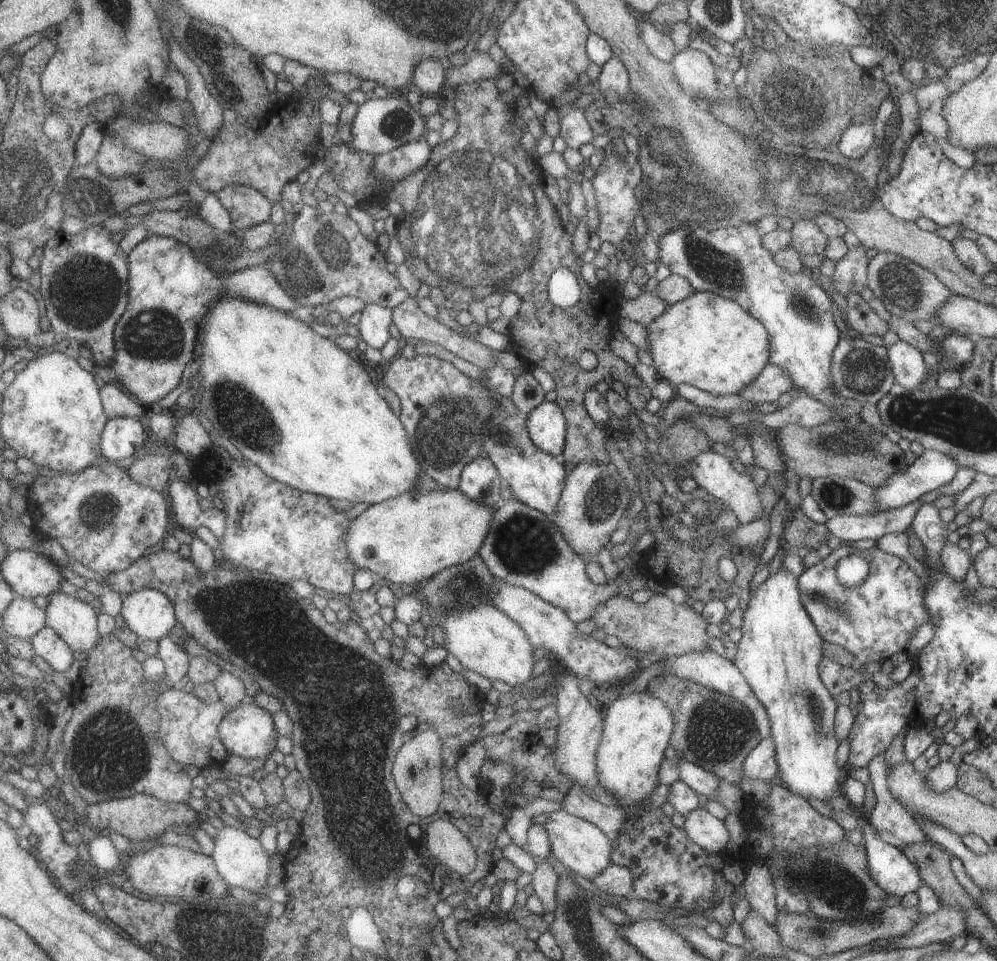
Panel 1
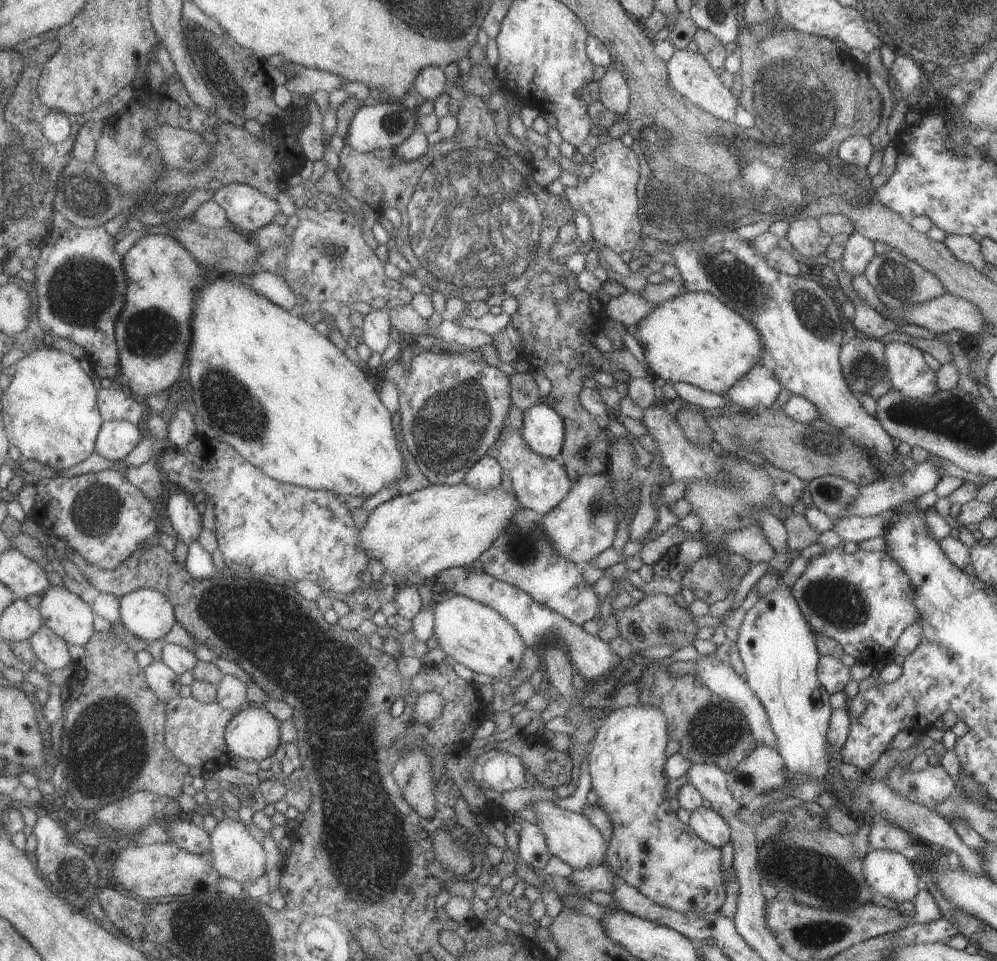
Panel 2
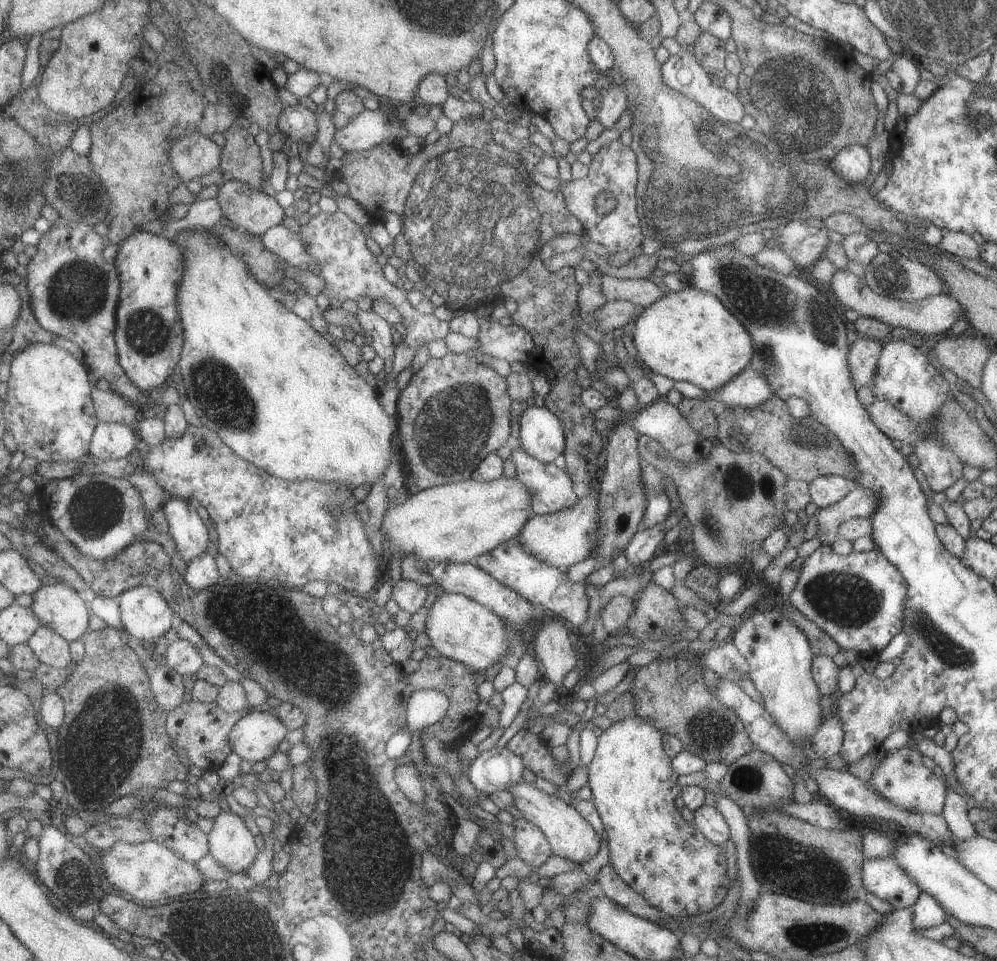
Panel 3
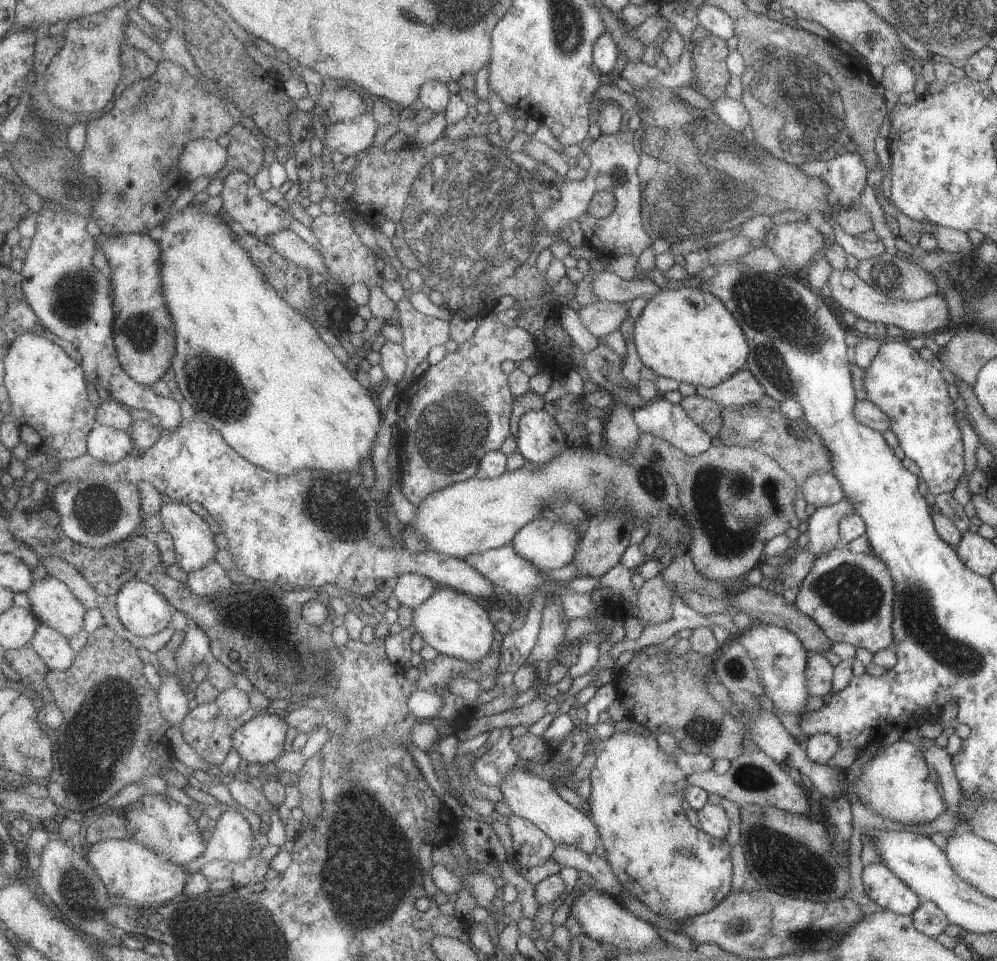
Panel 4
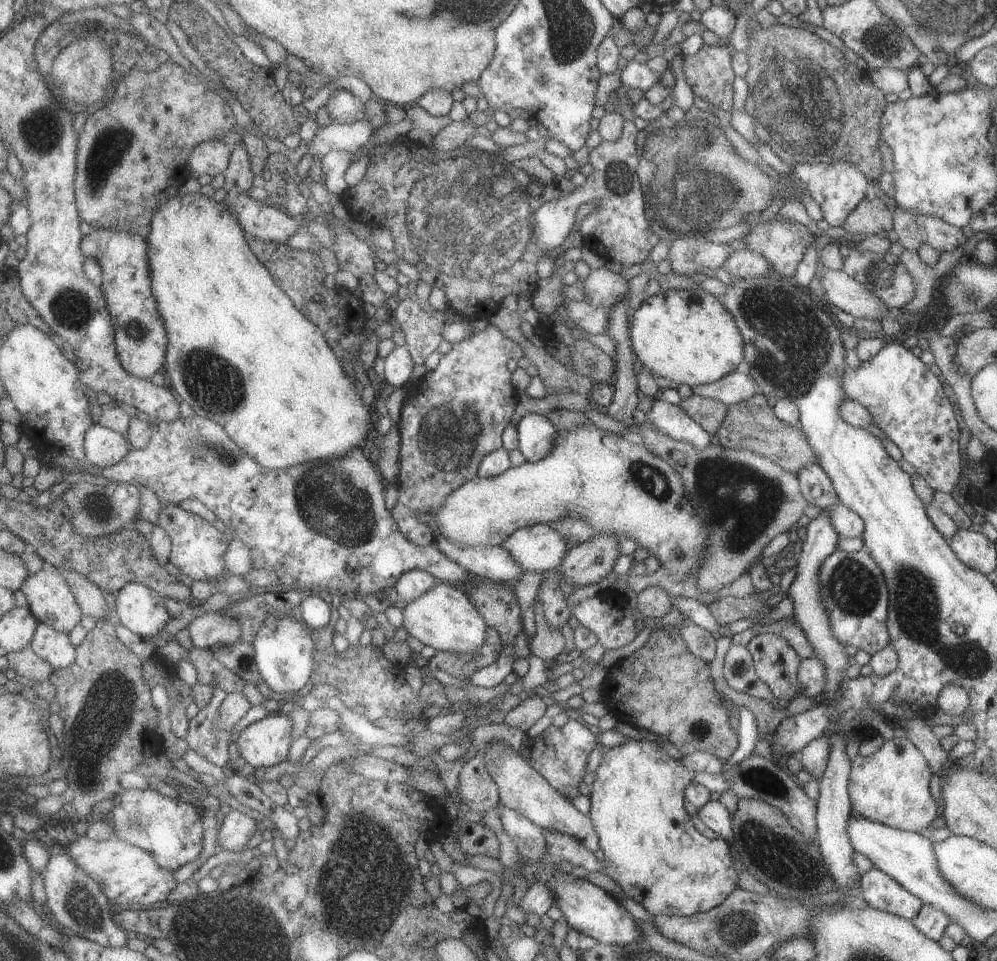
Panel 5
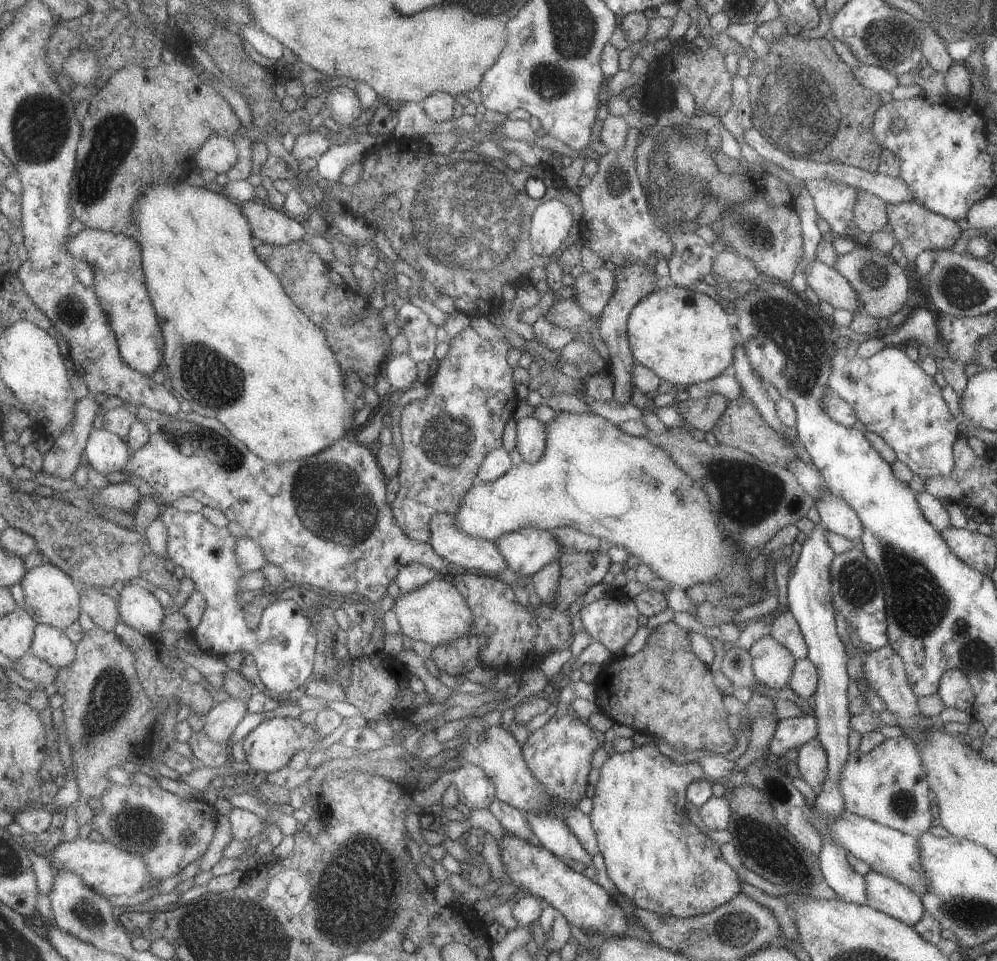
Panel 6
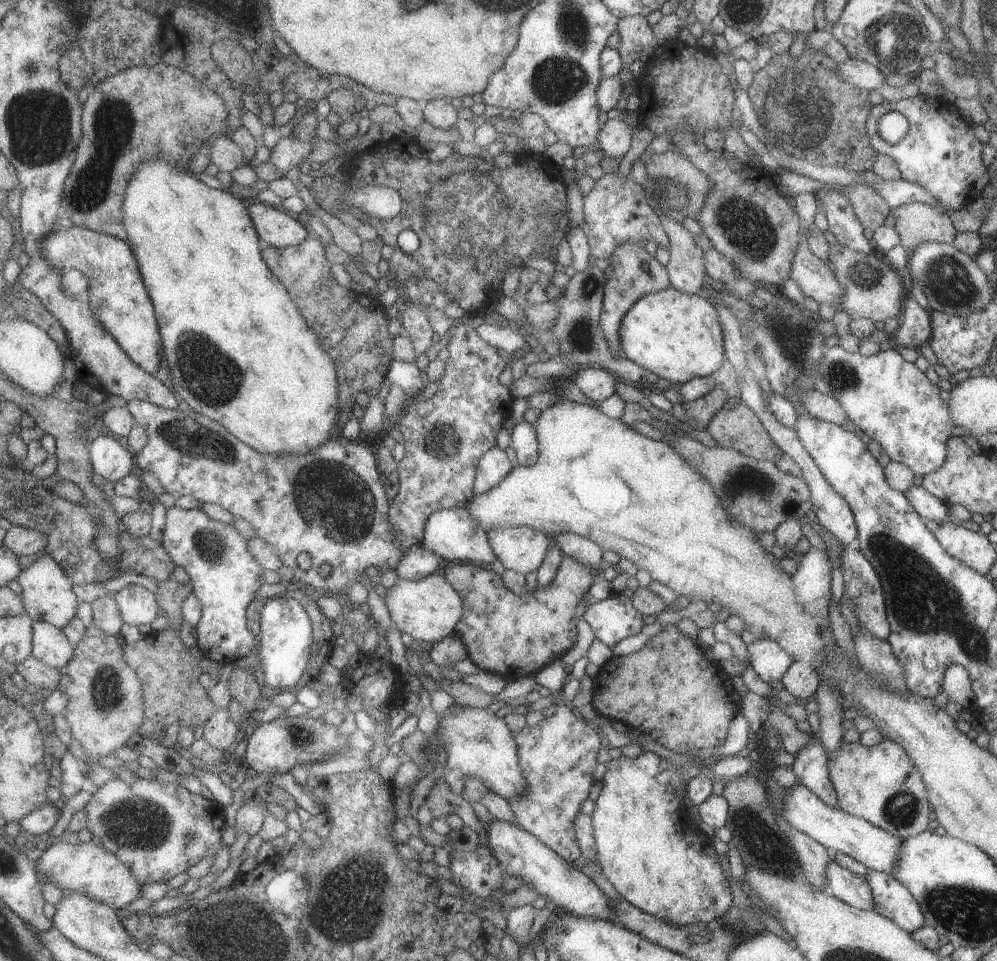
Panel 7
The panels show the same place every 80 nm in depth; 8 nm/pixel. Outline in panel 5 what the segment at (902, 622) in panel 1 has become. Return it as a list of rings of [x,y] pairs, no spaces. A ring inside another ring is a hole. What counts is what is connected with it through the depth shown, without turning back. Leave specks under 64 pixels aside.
[[[835,549],[820,566],[818,572],[818,583],[820,586],[821,600],[826,606],[826,615],[833,636],[844,645],[855,646],[856,650],[863,650],[870,656],[880,651],[889,644],[886,629],[886,610],[888,590],[881,572],[875,561],[869,556],[865,549],[859,549],[846,553]]]

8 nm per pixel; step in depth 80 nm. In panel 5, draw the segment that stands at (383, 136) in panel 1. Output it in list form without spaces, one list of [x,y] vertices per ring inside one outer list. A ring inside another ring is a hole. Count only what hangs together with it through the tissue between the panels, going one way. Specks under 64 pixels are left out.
[[[358,120],[354,123],[332,122],[327,127],[318,127],[314,137],[306,142],[308,152],[314,157],[322,157],[336,150],[352,152],[363,150],[373,134],[373,126],[369,120]]]

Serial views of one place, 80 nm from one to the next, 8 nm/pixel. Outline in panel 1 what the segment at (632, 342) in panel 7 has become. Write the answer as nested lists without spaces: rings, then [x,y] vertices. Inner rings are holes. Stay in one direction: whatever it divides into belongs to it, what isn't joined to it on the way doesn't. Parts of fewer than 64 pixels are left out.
[[[707,291],[693,292],[683,300],[667,305],[659,316],[644,327],[647,351],[657,377],[668,380],[674,387],[683,383],[715,396],[735,395],[768,363],[765,327],[738,304]]]

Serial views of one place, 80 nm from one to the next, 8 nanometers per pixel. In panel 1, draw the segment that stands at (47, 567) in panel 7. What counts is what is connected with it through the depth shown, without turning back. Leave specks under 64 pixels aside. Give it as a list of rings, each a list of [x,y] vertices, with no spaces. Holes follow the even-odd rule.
[[[57,591],[50,596],[48,606],[45,608],[48,614],[48,626],[53,627],[74,651],[89,654],[100,642],[101,634],[98,627],[99,610],[91,604],[79,600],[75,595],[70,596],[65,592]]]

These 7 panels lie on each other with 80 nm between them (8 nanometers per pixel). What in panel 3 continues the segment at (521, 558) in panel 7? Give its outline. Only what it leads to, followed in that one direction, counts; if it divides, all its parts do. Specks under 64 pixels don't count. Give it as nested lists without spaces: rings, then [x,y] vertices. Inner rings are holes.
[[[599,482],[593,484],[593,488],[589,488],[585,496],[579,496],[578,489],[576,503],[570,505],[568,509],[548,515],[532,515],[527,519],[518,534],[520,547],[537,560],[550,567],[557,567],[559,570],[565,570],[572,564],[587,558],[596,541],[598,484]]]

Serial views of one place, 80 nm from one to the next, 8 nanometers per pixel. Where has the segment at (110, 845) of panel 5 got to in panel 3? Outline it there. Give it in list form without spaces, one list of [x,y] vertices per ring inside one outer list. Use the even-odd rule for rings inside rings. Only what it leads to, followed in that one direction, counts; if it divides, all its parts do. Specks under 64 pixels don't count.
[[[153,840],[140,843],[117,841],[110,847],[101,846],[102,874],[105,884],[111,890],[119,890],[121,894],[129,894],[133,900],[149,904],[155,900],[167,900],[173,896],[183,896],[195,892],[203,884],[203,874],[196,863],[188,861],[167,845]]]

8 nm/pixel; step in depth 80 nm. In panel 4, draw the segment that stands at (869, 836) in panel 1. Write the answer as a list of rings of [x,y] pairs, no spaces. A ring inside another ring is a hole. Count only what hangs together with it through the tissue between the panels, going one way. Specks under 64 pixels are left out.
[[[880,862],[862,868],[861,882],[864,893],[877,906],[898,915],[910,916],[921,901],[917,894]]]

